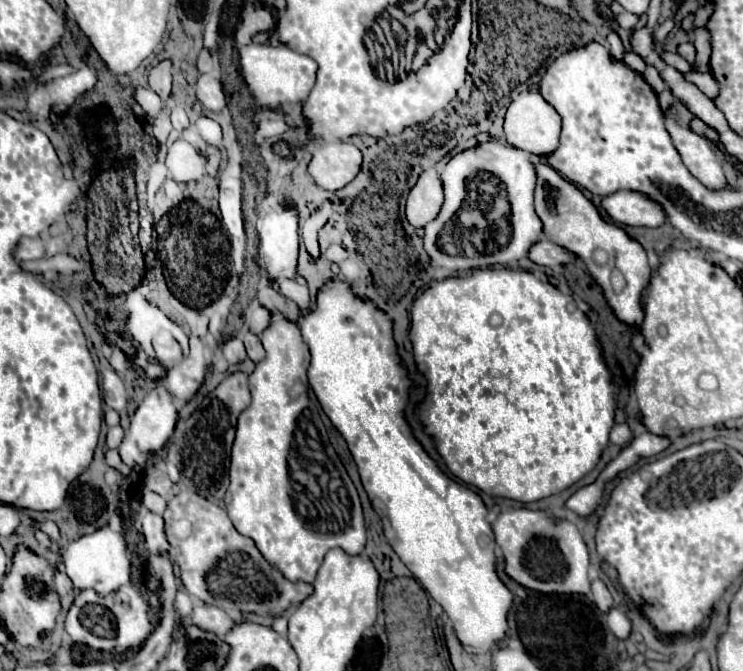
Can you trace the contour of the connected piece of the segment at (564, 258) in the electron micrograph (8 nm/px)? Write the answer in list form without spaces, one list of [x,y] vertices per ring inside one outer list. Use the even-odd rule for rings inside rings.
[[[545,237],[529,247],[527,257],[529,257],[533,263],[543,265],[543,267],[551,267],[551,269],[559,269],[561,265],[565,265],[565,263],[571,259],[571,255],[569,255],[565,249],[561,249],[559,245],[551,243],[551,241],[545,239]]]

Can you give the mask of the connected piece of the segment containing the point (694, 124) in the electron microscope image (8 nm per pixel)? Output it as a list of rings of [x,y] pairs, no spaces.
[[[693,119],[689,127],[691,127],[695,133],[699,133],[699,135],[703,135],[703,137],[709,137],[709,139],[717,141],[717,133],[715,133],[713,129],[709,129],[709,127],[707,127],[703,121],[699,121],[699,119]]]

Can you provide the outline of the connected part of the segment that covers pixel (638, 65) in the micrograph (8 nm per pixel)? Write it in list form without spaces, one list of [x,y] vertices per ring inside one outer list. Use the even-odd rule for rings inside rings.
[[[634,51],[626,52],[624,55],[624,62],[634,71],[643,74],[646,68],[645,62]]]

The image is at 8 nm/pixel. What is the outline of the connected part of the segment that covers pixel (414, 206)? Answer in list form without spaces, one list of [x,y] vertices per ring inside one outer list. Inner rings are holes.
[[[425,169],[407,197],[407,219],[413,227],[425,227],[433,221],[443,205],[443,185],[437,171]]]

